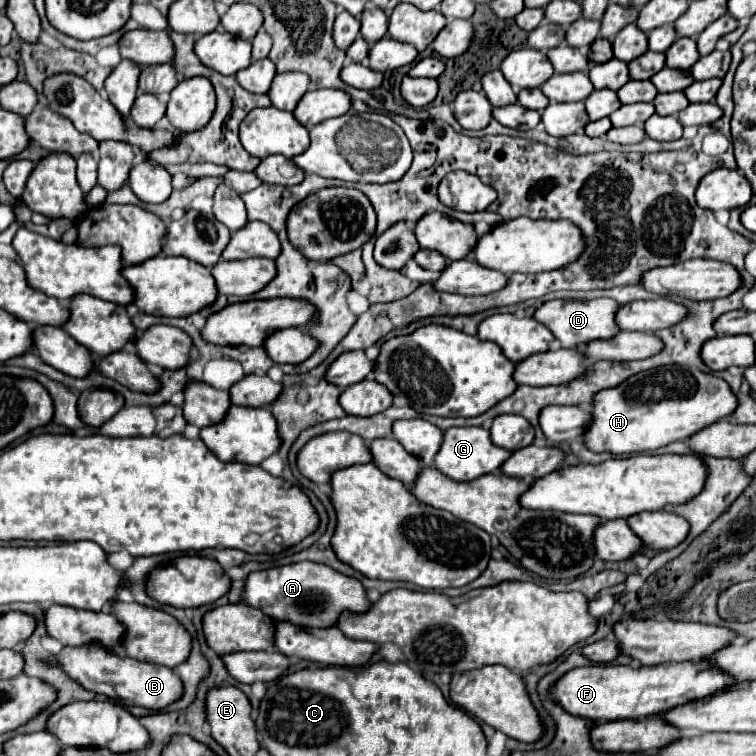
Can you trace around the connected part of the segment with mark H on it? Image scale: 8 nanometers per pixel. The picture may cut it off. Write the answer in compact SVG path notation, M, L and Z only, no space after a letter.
M660 366L638 372L626 382L594 394L592 422L582 434L582 440L592 452L618 456L656 450L670 442L688 440L716 420L728 418L736 410L736 404L730 386L718 376L688 366Z

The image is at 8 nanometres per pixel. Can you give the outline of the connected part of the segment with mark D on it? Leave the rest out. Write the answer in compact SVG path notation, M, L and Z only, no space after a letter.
M596 298L596 300L548 300L540 308L536 308L534 318L542 322L552 334L560 340L562 348L578 348L586 346L590 340L598 338L612 338L618 334L618 326L614 322L614 314L618 304L610 298Z

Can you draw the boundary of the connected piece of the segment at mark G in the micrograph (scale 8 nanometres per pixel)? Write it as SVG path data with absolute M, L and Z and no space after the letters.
M480 426L448 428L448 430L444 430L442 446L440 446L438 454L434 456L434 464L448 478L458 480L458 482L468 482L468 480L474 480L474 478L478 478L482 474L490 474L490 472L498 470L500 464L510 454L512 454L510 450L504 450L504 448L498 448L498 446L492 444L490 432L486 428L480 428Z

